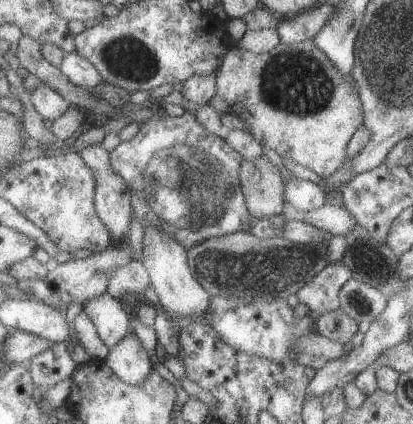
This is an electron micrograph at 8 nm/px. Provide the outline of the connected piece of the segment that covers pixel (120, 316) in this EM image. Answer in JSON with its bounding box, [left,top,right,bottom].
[82,292,134,348]

